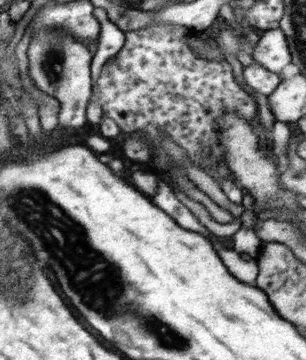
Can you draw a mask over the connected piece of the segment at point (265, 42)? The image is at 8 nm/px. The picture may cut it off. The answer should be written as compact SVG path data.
M278 28L259 32L259 41L251 53L253 61L271 73L281 73L281 69L290 63L290 53L285 37Z

